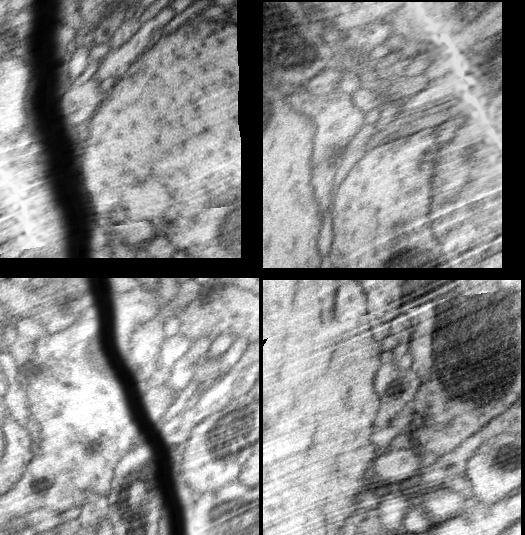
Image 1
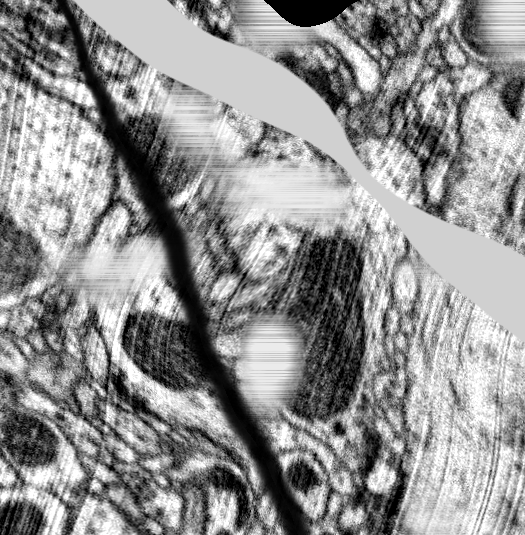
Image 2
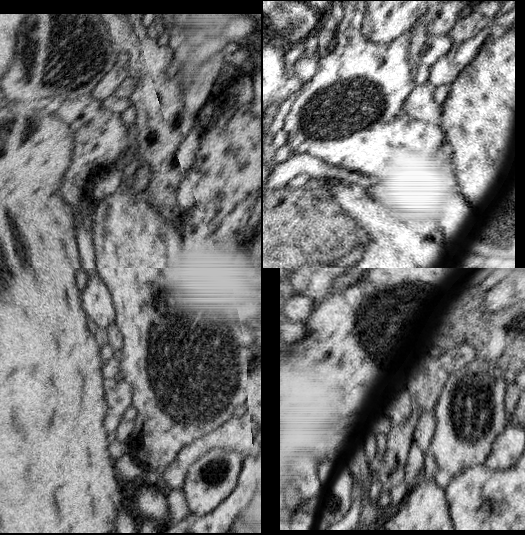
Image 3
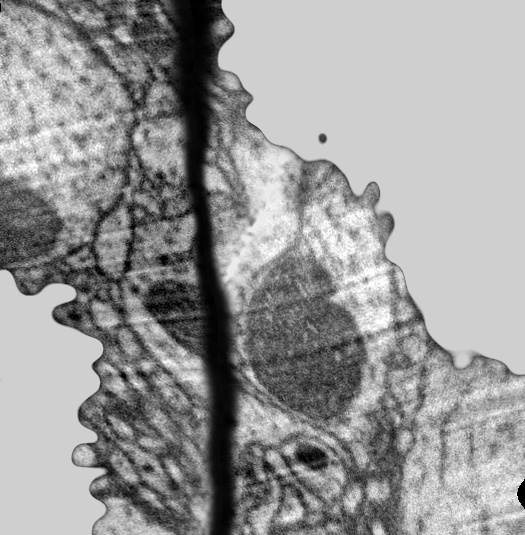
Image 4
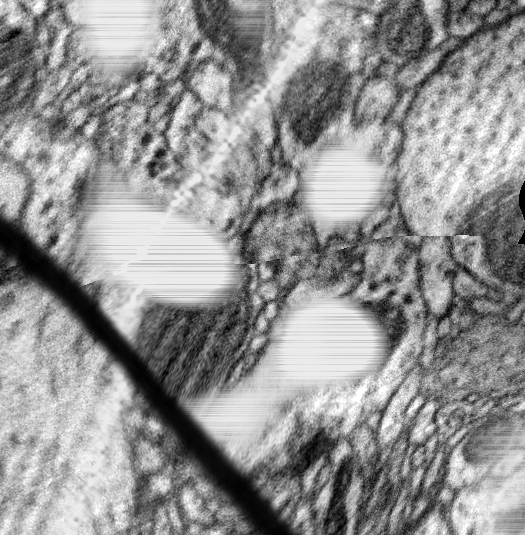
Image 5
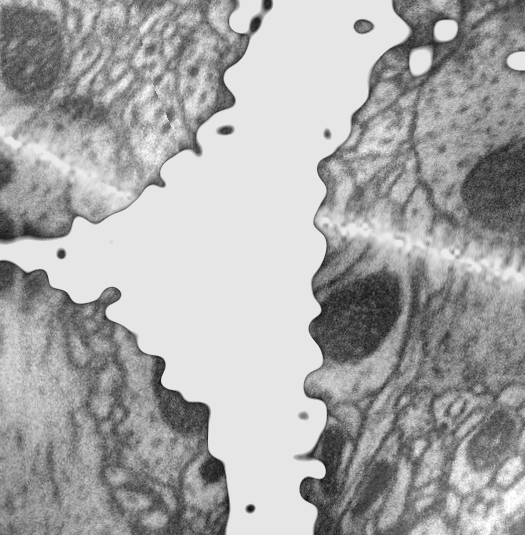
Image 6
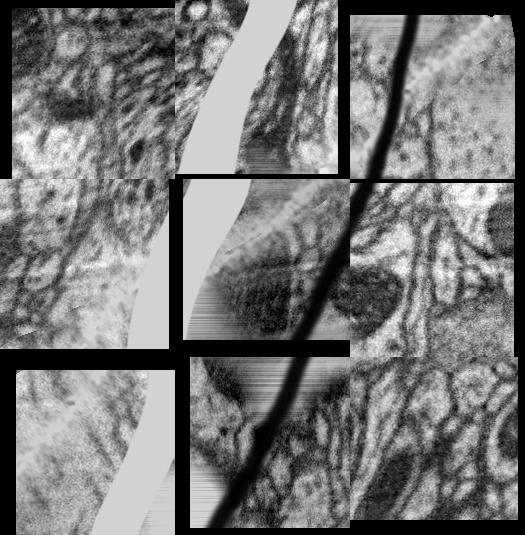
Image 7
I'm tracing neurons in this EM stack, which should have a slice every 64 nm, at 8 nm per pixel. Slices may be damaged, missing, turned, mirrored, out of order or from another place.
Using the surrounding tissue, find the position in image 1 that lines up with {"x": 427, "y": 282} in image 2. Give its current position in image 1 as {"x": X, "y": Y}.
{"x": 322, "y": 293}

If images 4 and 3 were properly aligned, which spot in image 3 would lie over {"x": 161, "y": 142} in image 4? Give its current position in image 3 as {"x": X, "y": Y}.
{"x": 410, "y": 141}

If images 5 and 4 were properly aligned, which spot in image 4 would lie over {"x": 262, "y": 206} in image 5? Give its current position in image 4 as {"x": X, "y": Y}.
{"x": 232, "y": 198}

